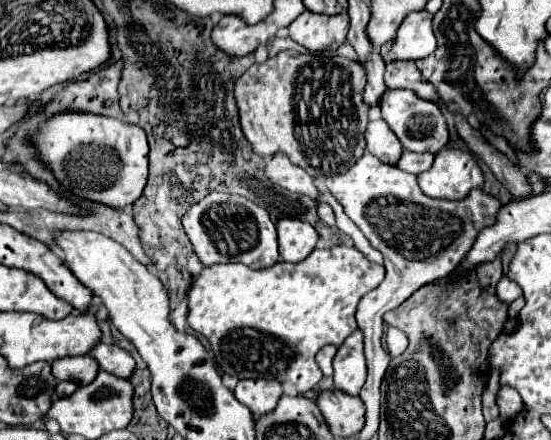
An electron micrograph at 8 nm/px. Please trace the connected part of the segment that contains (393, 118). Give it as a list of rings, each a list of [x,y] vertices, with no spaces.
[[[385,91],[385,99],[381,99],[381,113],[407,151],[437,153],[449,143],[447,123],[439,107],[435,103],[425,103],[423,99],[417,99],[417,95],[413,95],[411,91]]]

